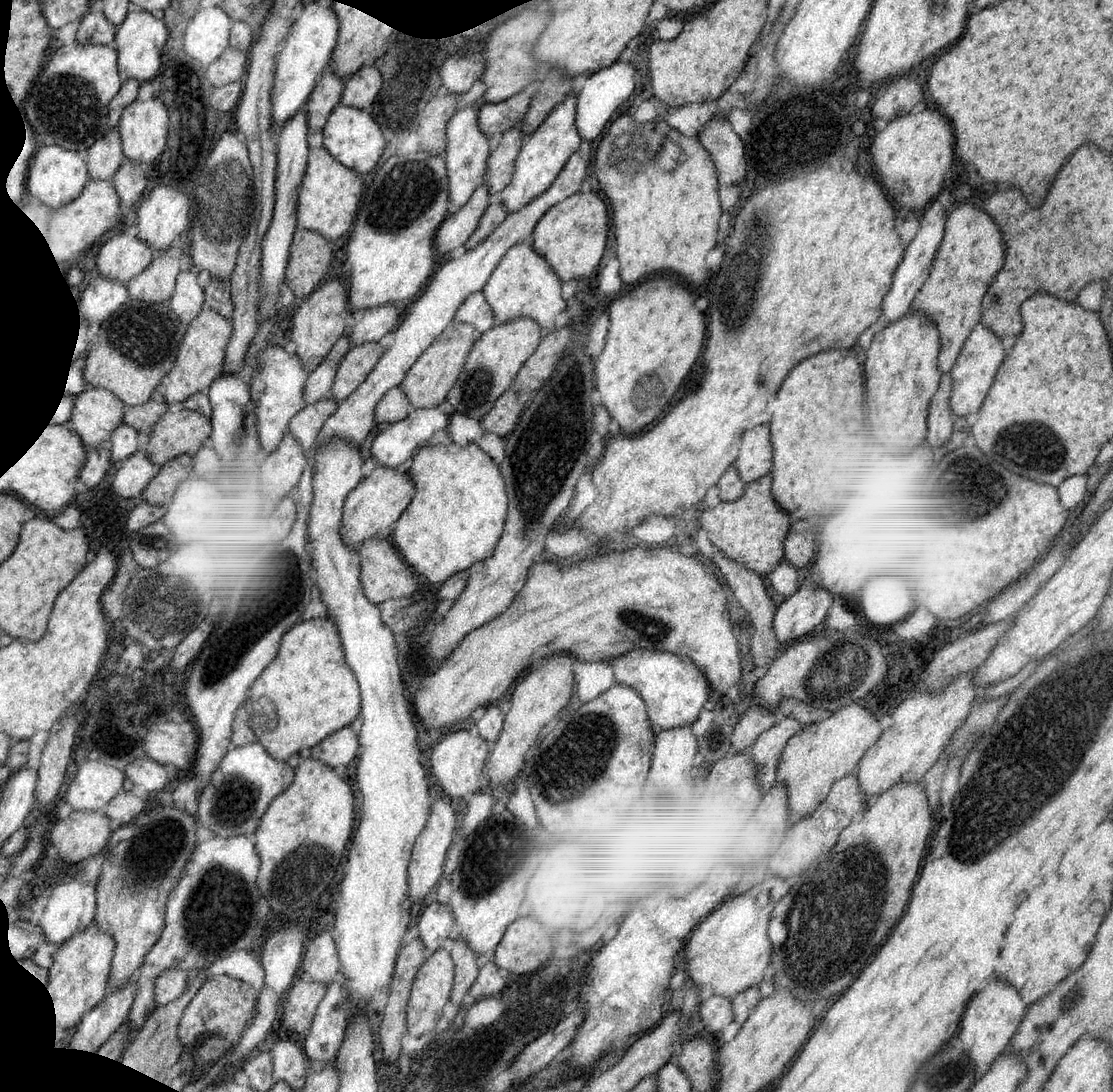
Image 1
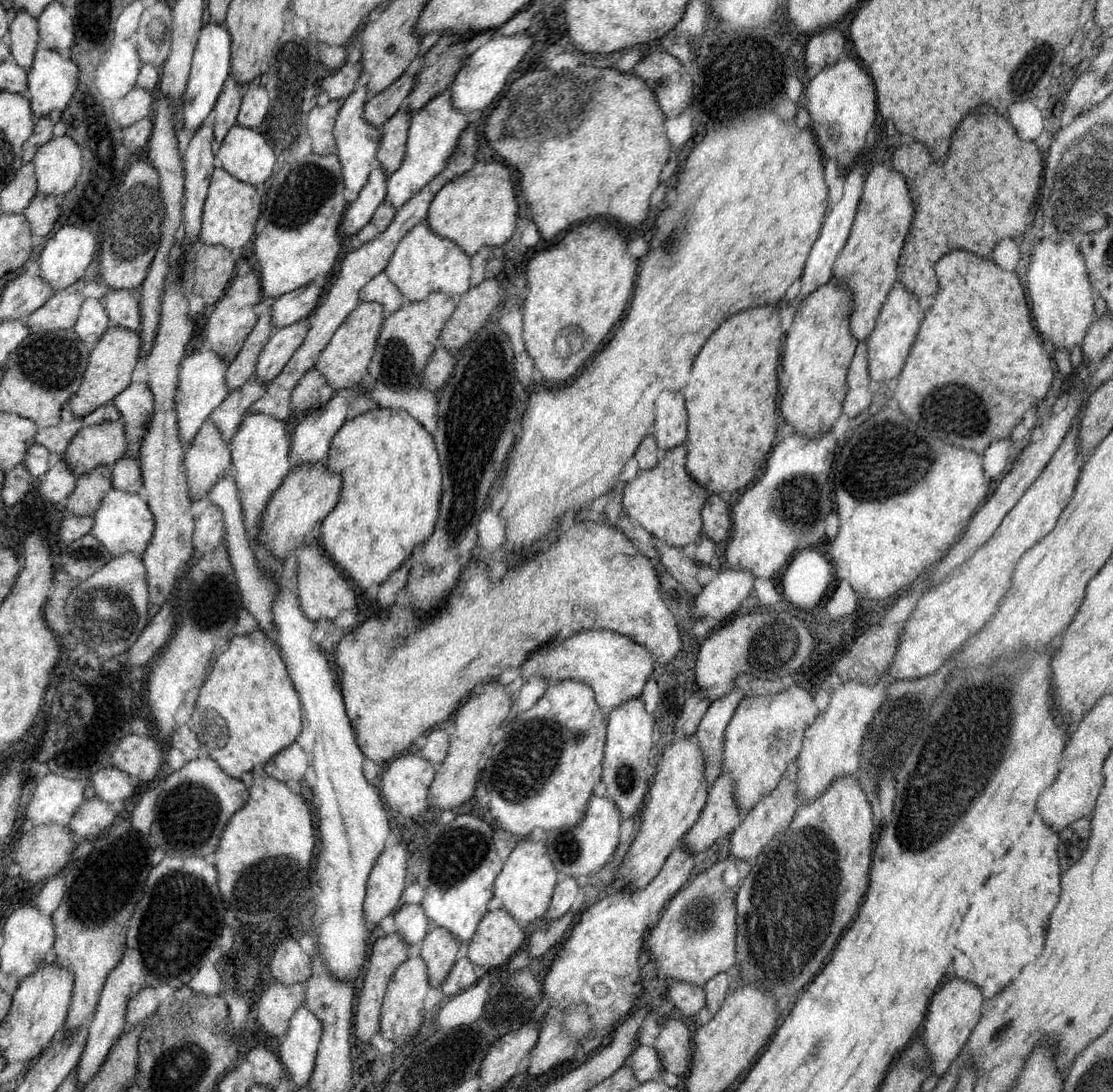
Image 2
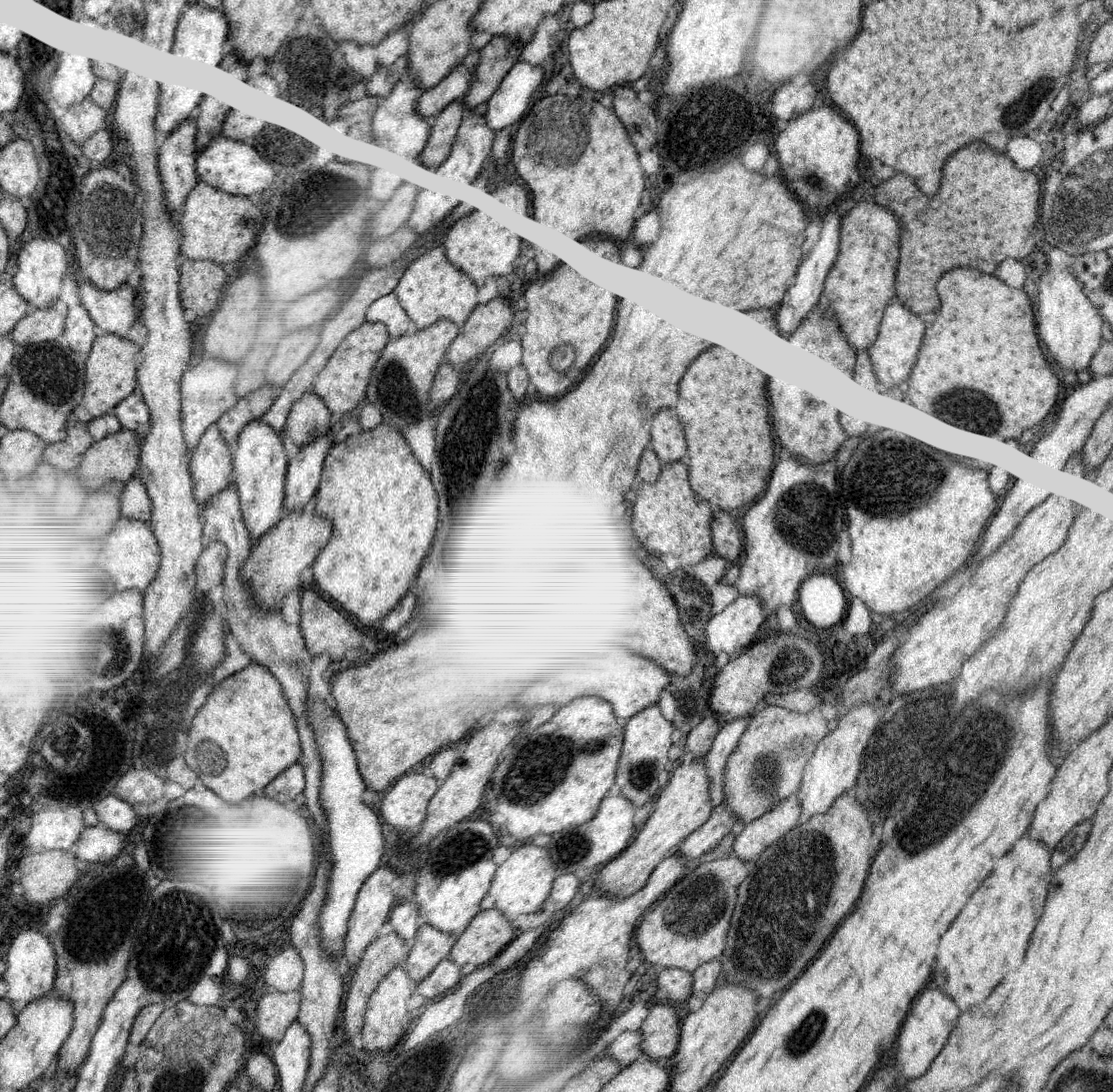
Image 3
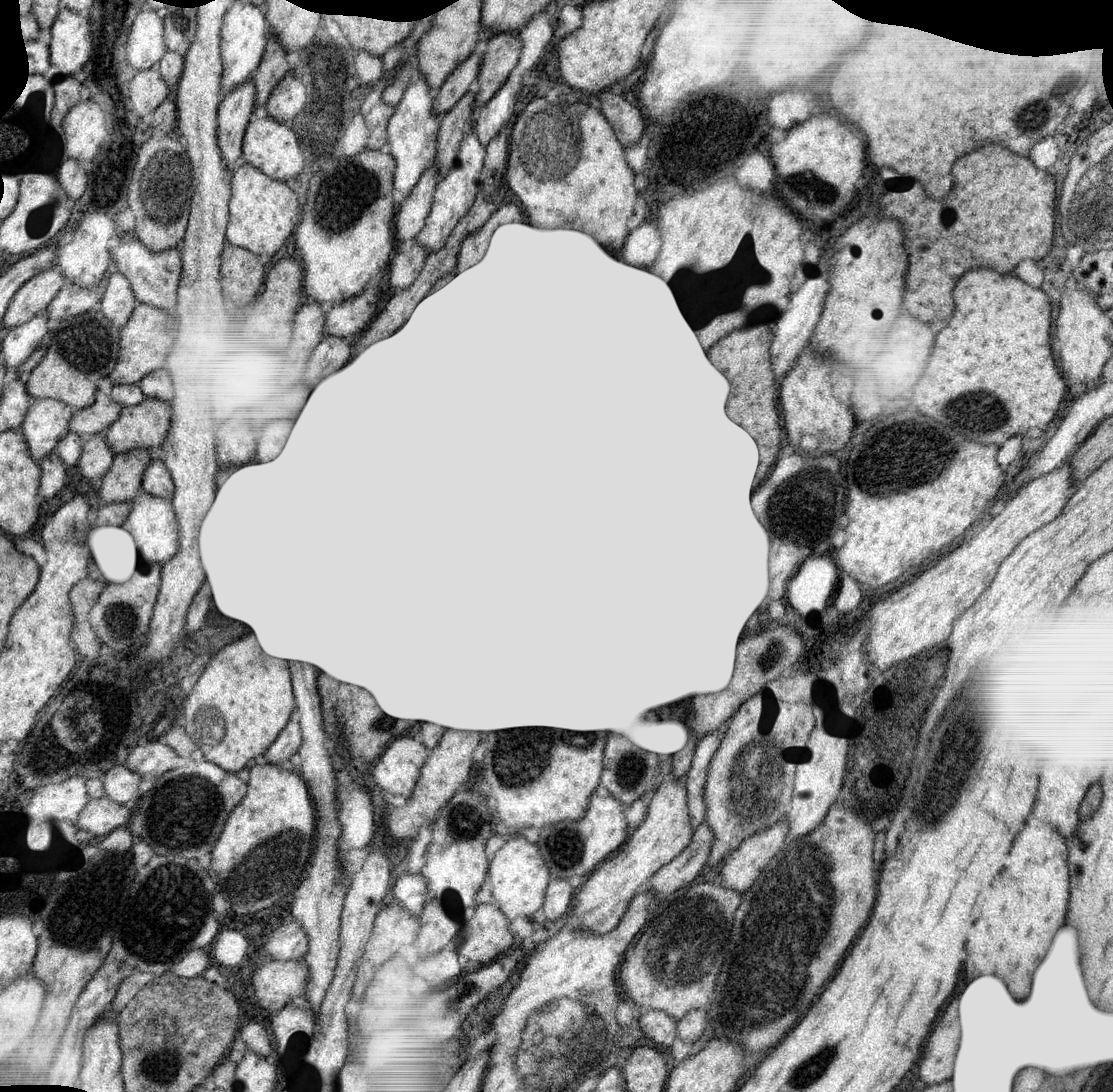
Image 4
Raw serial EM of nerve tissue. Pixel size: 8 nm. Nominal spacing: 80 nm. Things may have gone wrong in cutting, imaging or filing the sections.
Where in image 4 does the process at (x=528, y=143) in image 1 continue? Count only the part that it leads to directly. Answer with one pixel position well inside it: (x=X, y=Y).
(x=454, y=197)

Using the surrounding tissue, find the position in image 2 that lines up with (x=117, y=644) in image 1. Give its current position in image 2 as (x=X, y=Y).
(x=60, y=656)

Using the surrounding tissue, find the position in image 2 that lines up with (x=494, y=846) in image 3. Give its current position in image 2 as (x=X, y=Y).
(x=497, y=840)

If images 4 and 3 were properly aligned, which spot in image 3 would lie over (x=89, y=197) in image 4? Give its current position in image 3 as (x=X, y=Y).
(x=34, y=228)

